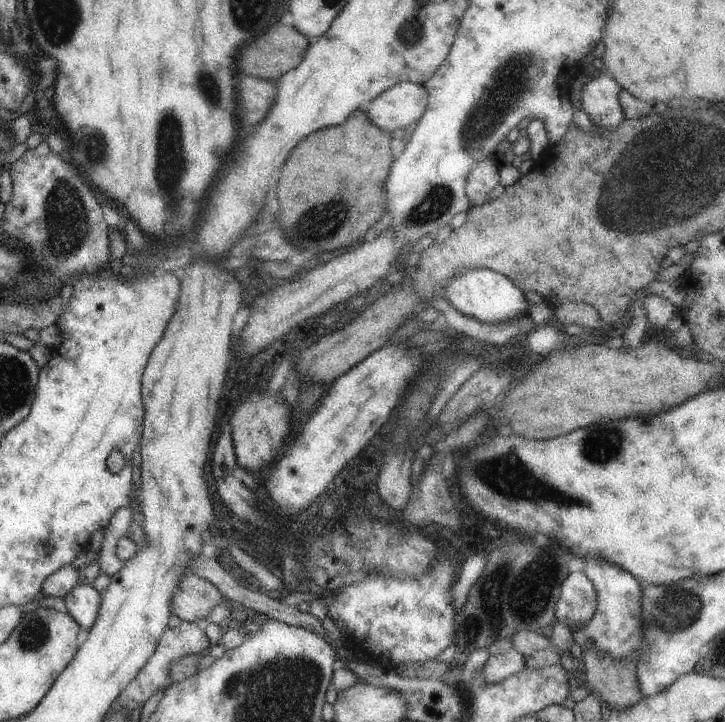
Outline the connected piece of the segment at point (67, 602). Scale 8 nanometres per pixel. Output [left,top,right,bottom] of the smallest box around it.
[62,582,101,634]

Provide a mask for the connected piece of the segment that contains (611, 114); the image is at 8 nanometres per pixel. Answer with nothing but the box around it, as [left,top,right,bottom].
[579,72,625,132]

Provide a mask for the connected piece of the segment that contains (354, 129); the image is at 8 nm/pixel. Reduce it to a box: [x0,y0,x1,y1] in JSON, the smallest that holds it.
[275,108,394,262]

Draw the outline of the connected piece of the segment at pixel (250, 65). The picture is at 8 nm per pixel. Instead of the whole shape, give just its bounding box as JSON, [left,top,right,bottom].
[239,24,310,80]

